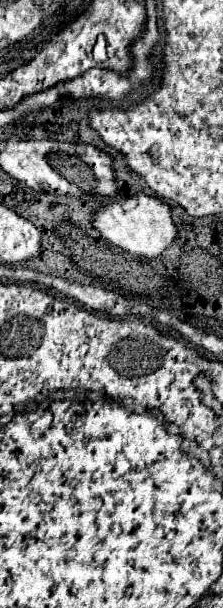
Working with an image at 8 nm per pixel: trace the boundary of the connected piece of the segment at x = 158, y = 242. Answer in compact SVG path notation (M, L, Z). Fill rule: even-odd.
M143 193L125 200L116 200L101 207L93 219L93 225L113 245L121 247L127 253L147 257L147 259L161 257L177 239L177 225L171 219L171 207L159 199L143 195Z

